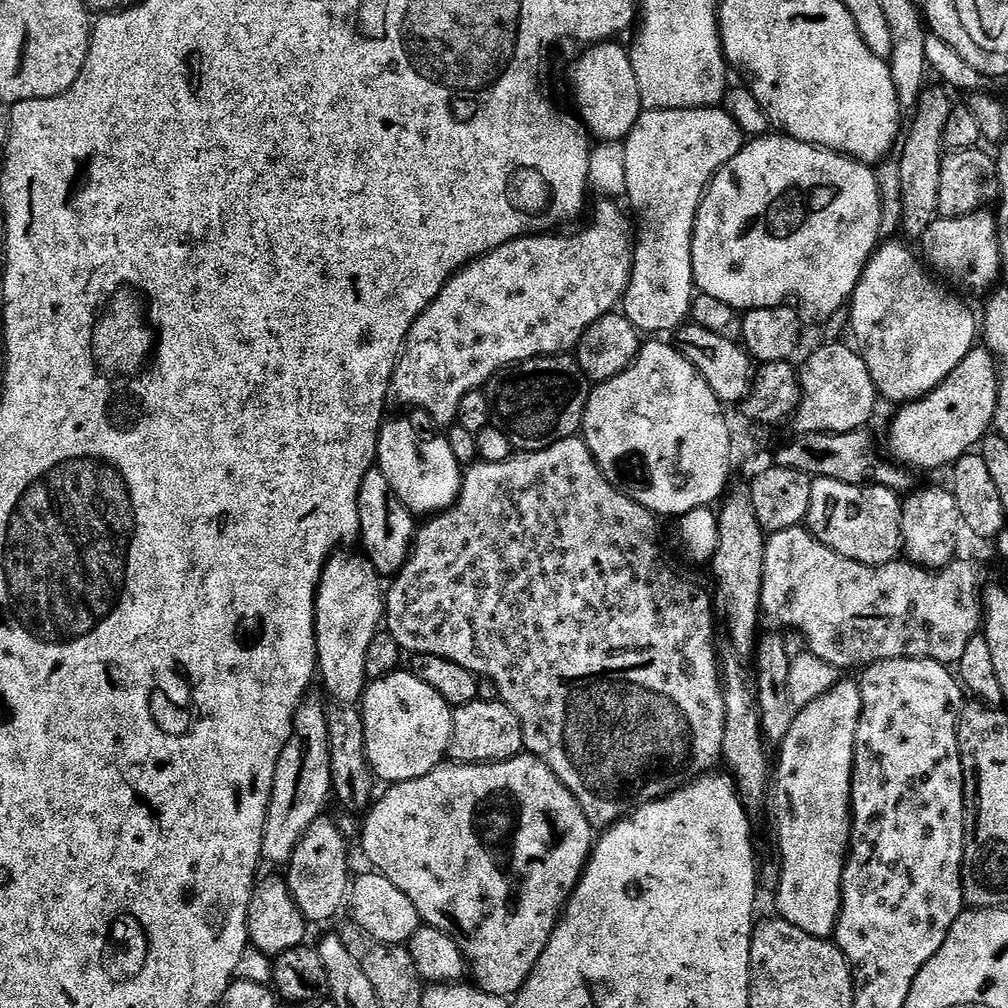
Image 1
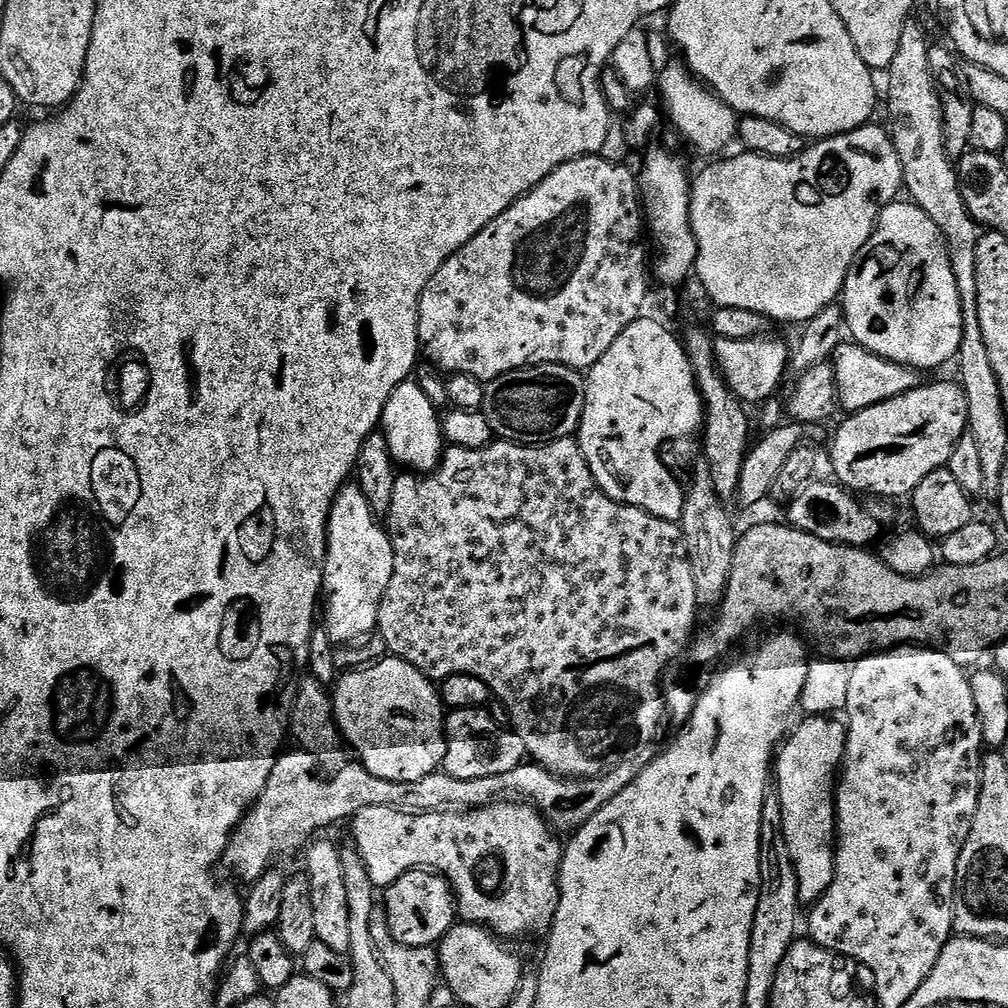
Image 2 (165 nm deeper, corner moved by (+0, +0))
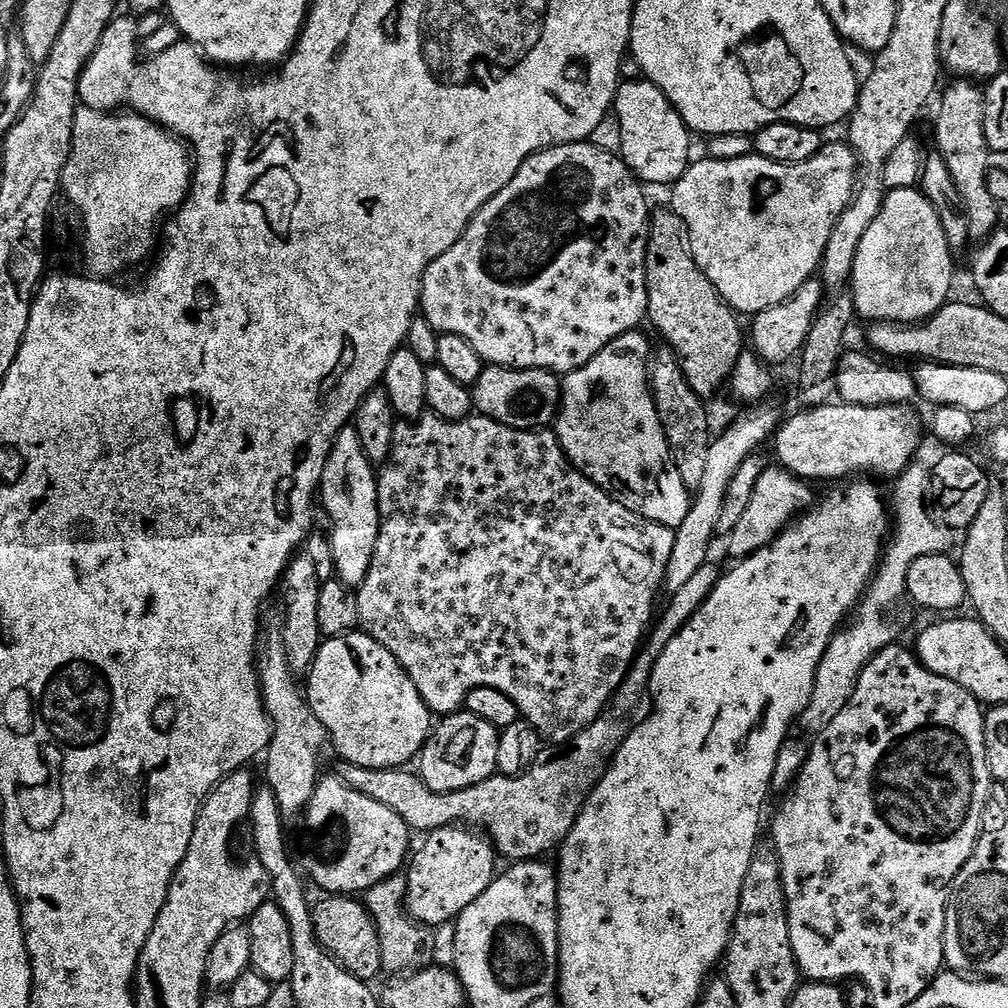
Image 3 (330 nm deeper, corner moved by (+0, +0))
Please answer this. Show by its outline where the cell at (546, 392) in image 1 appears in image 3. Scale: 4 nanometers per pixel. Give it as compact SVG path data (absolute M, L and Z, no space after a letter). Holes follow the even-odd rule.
M493 364L484 367L482 378L478 378L470 391L479 415L502 426L534 432L557 423L557 416L561 413L561 385L561 377L545 368L503 368Z

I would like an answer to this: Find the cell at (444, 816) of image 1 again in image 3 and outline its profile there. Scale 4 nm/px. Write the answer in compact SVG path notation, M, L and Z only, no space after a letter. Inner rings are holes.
M332 774L329 780L324 778L317 783L312 801L306 809L307 816L309 830L324 836L324 840L309 842L303 871L310 880L312 875L313 882L325 888L325 893L367 893L376 884L382 884L388 877L397 875L409 859L408 823L398 818L390 806L382 806L382 802L376 802L374 798L347 787L339 775Z

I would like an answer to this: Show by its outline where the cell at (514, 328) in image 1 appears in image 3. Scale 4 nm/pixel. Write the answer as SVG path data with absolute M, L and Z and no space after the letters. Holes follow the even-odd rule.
M592 142L567 144L557 148L547 148L526 158L526 162L522 162L518 174L514 174L511 182L497 196L490 198L490 202L486 202L482 210L478 210L478 214L468 223L467 230L461 234L458 242L454 242L454 246L450 246L450 250L446 250L446 254L438 257L426 270L424 280L420 284L419 311L422 316L439 334L458 334L458 338L466 338L466 342L470 342L470 346L478 350L485 365L497 364L503 368L545 368L547 372L567 374L586 366L611 340L618 338L623 332L635 332L641 327L640 323L645 323L648 315L646 258L648 257L648 229L650 227L650 207L648 208L648 200L644 197L643 190L645 189L619 155L611 156L606 149L595 148L594 145L595 143ZM566 164L578 164L590 172L594 180L594 198L590 206L570 208L570 206L546 206L546 202L532 202L530 206L534 210L530 212L504 212L506 204L510 204L514 194L522 194L522 192L542 186L556 168L566 166Z

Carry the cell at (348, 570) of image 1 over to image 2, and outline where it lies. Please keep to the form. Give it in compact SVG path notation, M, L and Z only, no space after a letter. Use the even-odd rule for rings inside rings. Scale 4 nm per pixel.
M349 482L344 485L336 494L336 501L332 504L332 509L328 515L328 551L324 553L324 586L322 589L322 628L327 632L329 639L336 646L348 644L351 640L360 640L363 636L368 636L377 631L376 623L378 622L378 610L382 598L386 594L386 586L390 586L390 578L394 574L394 550L392 549L392 539L388 536L387 527L378 521L378 514L372 509L372 503L366 498L366 494L361 490L359 484Z

